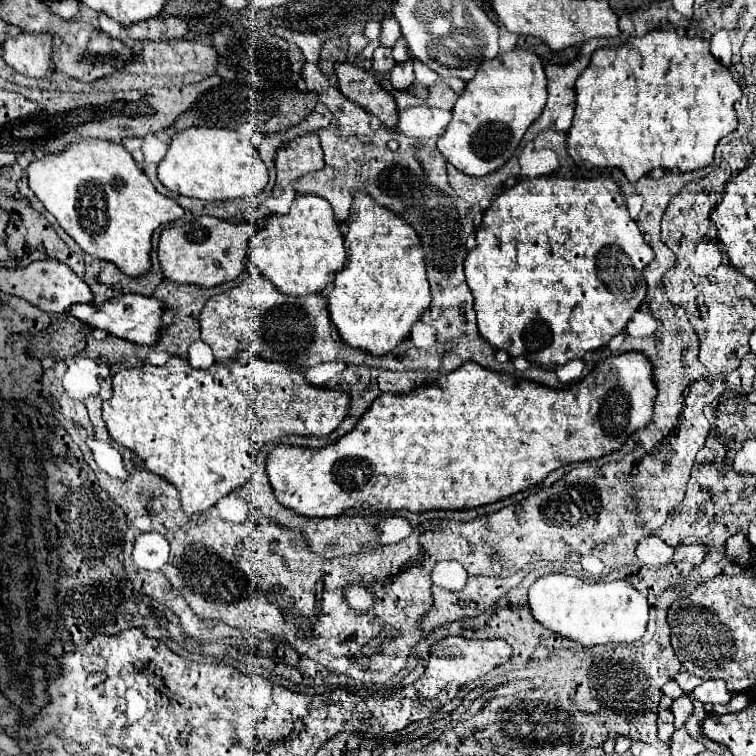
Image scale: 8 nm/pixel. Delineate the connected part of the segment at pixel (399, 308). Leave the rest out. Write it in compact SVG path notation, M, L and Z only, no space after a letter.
M358 192L352 200L344 246L348 266L336 274L334 290L328 294L330 320L348 346L372 354L388 354L410 334L412 324L430 306L420 236L404 218Z

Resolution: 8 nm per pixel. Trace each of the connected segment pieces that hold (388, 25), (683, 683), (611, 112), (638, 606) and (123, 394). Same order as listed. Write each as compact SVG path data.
M384 16L384 20L380 20L382 24L382 34L380 34L380 44L392 48L394 42L400 38L400 26L392 16Z
M680 670L674 680L678 682L678 686L680 686L684 692L692 692L698 684L702 684L702 680L700 680L698 676L692 676L692 674L686 672L686 670Z
M664 24L660 28L650 30L646 36L636 36L628 40L626 44L620 44L616 48L598 48L592 54L590 66L578 76L576 82L576 114L572 120L572 126L568 130L568 154L576 162L576 166L586 169L606 168L606 166L618 166L624 170L630 182L636 182L640 176L652 172L654 168L664 170L680 170L680 172L692 172L708 166L714 158L714 148L726 134L736 130L736 110L734 102L740 100L742 90L740 84L734 80L728 66L724 66L720 60L716 60L710 52L710 40L692 40L688 34L676 34L676 28L672 24Z
M548 574L540 576L528 592L532 616L548 630L576 640L584 646L634 642L642 638L648 622L648 600L628 580L614 580L608 584L590 584L578 576Z
M238 352L238 356L234 360L228 362L216 362L212 364L208 370L194 370L192 366L188 366L188 362L180 356L172 356L164 366L140 366L140 368L128 368L128 370L120 370L114 374L112 378L112 388L114 394L110 400L104 402L104 410L102 410L102 418L106 422L106 428L112 436L114 442L118 442L120 446L130 448L132 452L136 452L148 466L148 470L156 472L158 476L162 476L164 480L172 482L178 492L180 492L180 500L182 500L182 508L186 514L196 514L196 512L204 512L210 506L214 506L222 496L238 490L254 472L256 466L256 456L260 452L260 448L266 442L274 442L276 438L280 438L282 434L314 434L314 436L322 436L322 434L330 434L334 428L338 428L338 424L344 420L346 410L350 410L350 396L342 394L340 390L330 390L326 386L316 386L304 380L304 370L300 370L298 364L288 364L288 362L274 362L274 360L266 360L266 358L258 358L250 352Z

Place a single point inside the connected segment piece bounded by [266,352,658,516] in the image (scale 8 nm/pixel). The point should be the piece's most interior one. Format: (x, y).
(475, 437)

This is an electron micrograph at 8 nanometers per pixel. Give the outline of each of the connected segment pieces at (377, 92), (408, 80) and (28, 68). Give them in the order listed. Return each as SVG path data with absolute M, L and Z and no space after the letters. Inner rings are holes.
M336 62L336 76L338 88L348 100L374 114L382 122L382 126L396 128L398 112L394 96L386 92L370 72L348 62Z
M408 58L406 62L396 62L394 70L390 70L390 82L396 90L406 90L414 80L414 72L412 72L412 58Z
M22 32L18 36L6 38L6 42L2 44L2 58L6 58L8 66L32 78L44 78L52 72L50 52L52 52L50 32L38 34Z

